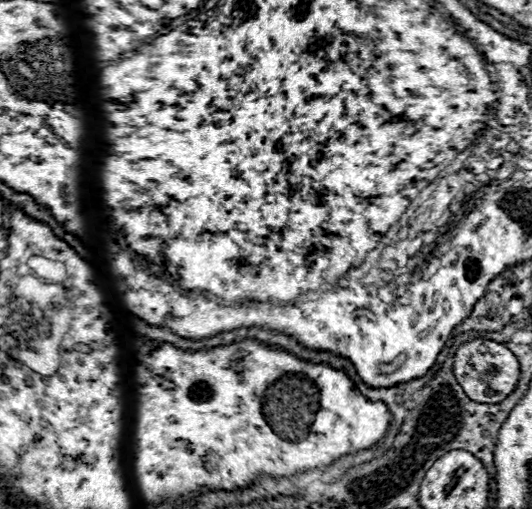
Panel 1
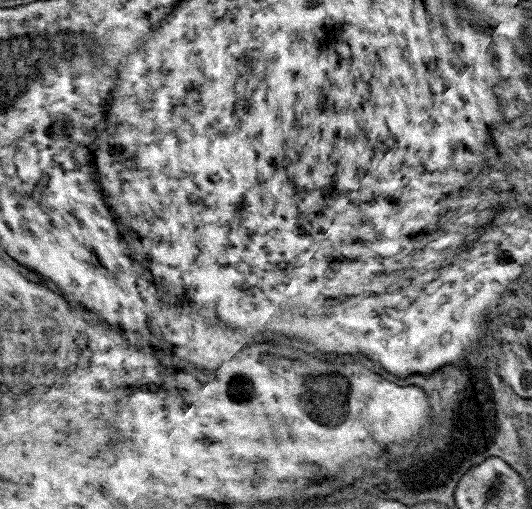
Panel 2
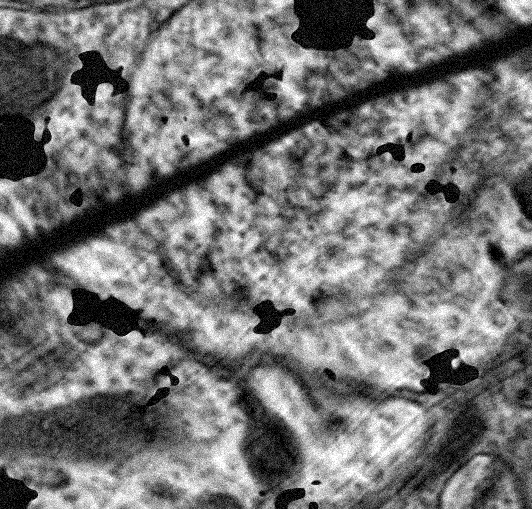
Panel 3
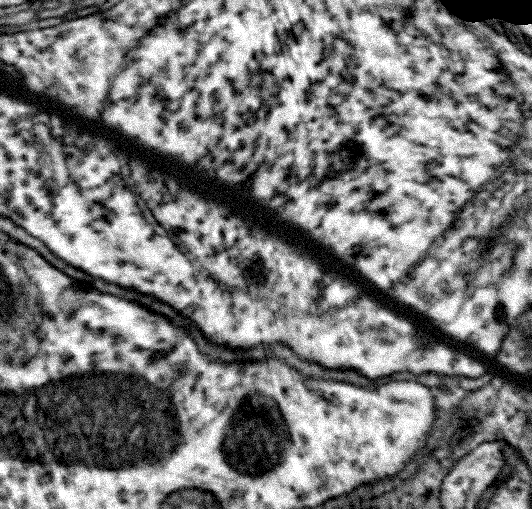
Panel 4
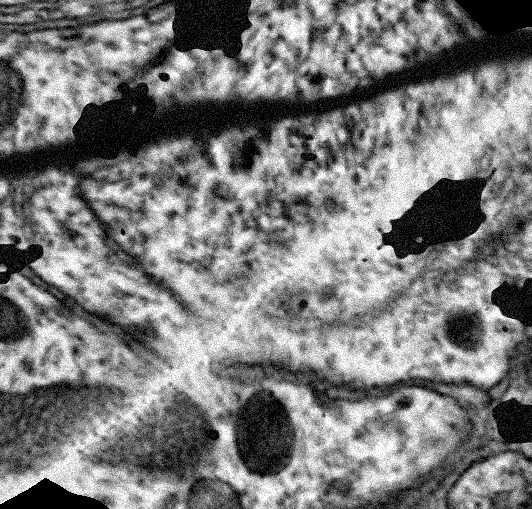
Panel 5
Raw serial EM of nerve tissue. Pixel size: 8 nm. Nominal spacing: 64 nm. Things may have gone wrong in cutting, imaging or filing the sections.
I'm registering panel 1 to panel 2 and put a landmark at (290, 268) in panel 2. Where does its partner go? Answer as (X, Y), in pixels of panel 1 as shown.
(286, 231)

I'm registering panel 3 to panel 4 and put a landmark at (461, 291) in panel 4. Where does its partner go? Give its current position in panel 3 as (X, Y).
(457, 238)

